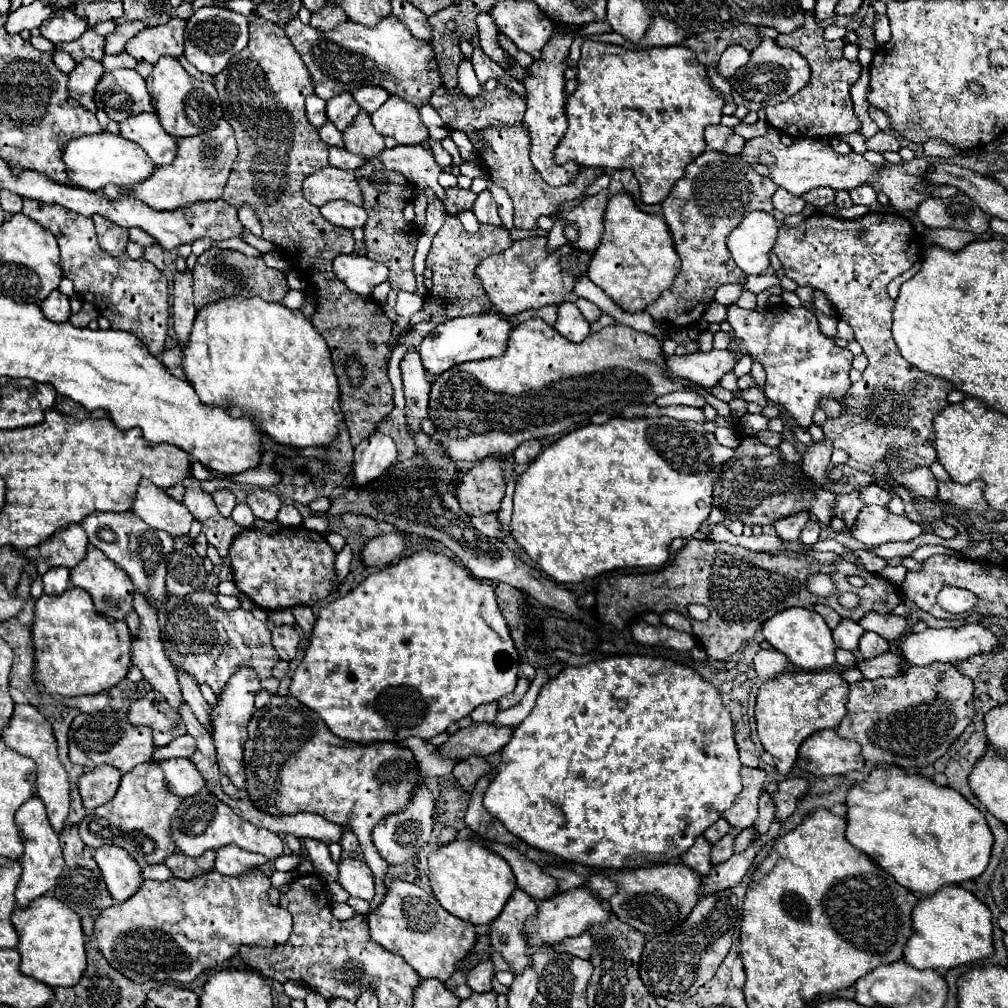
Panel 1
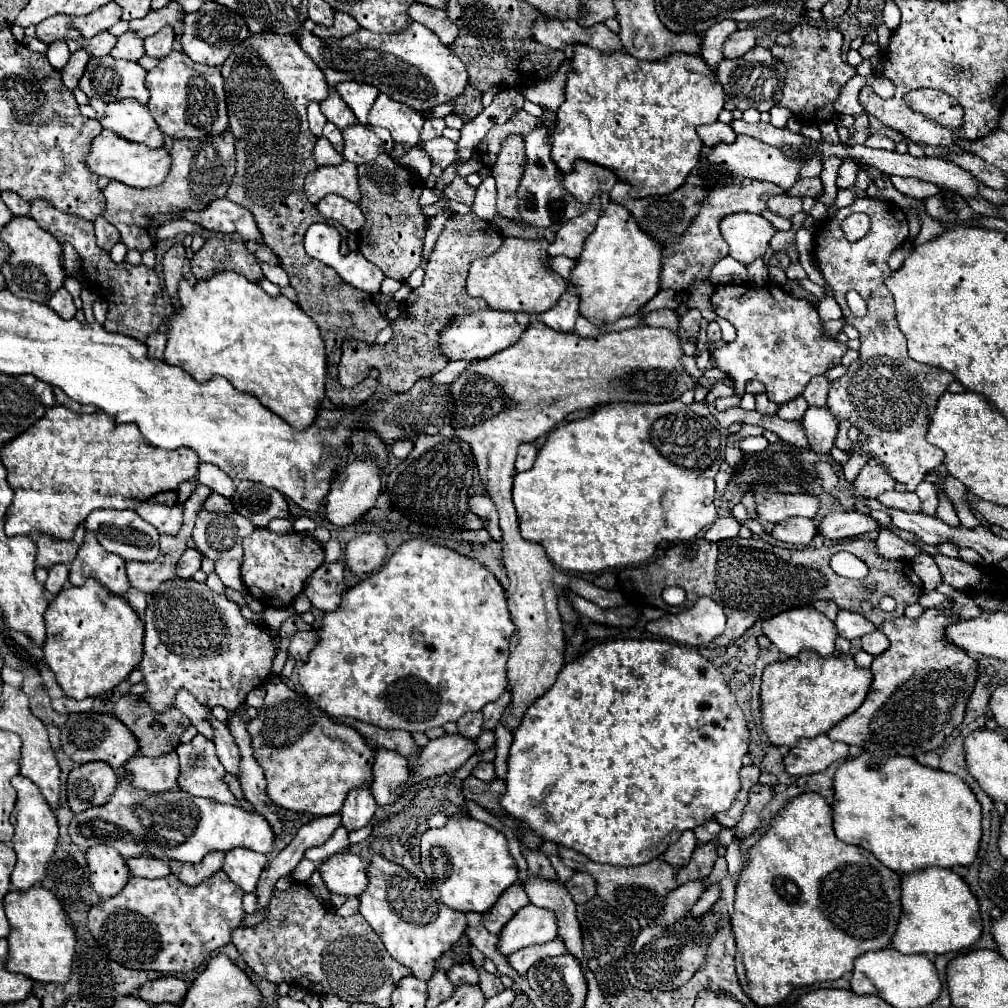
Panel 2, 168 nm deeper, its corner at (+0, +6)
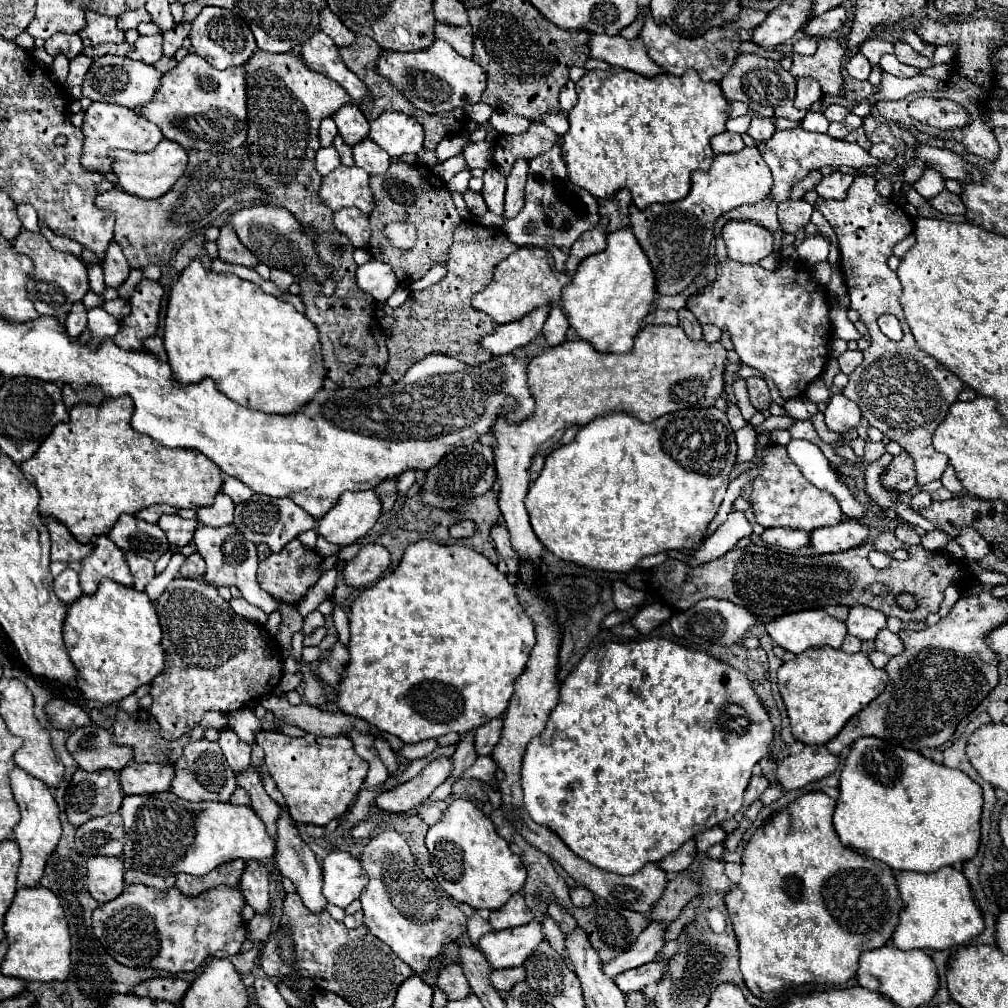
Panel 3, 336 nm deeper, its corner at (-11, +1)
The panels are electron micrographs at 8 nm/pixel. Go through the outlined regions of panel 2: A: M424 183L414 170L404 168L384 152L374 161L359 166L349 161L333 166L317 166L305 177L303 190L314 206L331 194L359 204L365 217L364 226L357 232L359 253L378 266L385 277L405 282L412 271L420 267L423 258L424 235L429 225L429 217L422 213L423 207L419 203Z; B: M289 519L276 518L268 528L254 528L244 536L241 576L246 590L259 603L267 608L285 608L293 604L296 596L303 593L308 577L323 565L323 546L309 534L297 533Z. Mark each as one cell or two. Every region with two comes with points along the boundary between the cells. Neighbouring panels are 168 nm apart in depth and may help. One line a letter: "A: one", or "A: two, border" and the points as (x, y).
A: two, border (357, 166), (360, 192), (359, 203)
B: two, border (267, 528), (279, 533), (294, 531)

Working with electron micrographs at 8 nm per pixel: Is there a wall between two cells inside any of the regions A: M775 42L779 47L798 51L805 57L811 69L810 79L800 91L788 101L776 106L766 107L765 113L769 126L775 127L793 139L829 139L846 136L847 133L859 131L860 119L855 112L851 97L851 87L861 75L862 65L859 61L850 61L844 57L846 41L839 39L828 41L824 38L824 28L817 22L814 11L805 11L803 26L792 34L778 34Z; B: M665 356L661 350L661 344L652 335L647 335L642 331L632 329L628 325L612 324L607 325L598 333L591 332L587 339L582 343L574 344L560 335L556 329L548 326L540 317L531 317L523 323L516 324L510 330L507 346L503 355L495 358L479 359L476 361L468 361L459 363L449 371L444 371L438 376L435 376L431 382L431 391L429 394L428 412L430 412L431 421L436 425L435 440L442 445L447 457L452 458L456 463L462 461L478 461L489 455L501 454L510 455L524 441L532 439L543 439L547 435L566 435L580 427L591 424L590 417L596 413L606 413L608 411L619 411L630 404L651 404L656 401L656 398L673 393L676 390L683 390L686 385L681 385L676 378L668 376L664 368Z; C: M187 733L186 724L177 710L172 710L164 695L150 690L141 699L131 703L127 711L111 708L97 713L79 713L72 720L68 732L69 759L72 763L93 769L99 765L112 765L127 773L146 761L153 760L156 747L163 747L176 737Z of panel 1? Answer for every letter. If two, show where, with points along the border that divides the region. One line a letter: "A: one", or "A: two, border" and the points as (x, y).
A: one
B: one
C: two, border (126, 711), (129, 722), (133, 725), (145, 725), (152, 732), (152, 742), (156, 746)

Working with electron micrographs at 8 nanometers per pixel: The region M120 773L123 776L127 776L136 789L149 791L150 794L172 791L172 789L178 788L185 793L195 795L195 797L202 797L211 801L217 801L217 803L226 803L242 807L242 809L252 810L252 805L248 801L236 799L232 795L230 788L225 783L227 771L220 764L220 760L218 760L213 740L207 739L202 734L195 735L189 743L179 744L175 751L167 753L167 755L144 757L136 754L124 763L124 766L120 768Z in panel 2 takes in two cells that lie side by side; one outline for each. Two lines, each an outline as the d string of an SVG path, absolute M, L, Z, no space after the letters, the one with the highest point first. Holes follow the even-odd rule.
M197 734L189 743L179 744L175 752L179 759L178 789L195 795L195 797L202 797L211 801L217 801L217 803L226 803L242 807L242 809L252 810L252 805L245 799L236 799L232 795L230 788L228 788L227 783L225 783L227 771L220 764L220 760L218 760L213 740L207 739L202 734Z
M175 751L160 757L144 757L136 754L120 768L136 789L154 792L177 789L179 759Z

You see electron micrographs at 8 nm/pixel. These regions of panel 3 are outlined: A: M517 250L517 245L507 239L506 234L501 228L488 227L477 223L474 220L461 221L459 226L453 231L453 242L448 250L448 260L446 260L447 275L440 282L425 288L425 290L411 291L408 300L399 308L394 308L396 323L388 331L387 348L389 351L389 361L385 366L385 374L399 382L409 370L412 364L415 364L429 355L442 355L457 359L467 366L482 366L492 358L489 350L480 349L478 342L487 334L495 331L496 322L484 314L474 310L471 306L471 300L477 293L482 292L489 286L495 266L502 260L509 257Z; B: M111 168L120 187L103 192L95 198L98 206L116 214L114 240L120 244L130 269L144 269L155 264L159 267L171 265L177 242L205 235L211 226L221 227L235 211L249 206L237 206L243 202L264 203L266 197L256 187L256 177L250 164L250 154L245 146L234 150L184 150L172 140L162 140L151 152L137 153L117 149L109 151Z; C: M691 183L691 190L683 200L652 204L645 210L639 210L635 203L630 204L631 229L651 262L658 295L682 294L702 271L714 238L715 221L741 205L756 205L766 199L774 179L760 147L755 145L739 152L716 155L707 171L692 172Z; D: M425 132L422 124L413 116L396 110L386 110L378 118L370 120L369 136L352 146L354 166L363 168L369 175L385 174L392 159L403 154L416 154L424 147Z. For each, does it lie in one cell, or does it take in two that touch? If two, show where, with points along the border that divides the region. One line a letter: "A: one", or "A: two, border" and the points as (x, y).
A: one
B: two, border (188, 151), (187, 164), (184, 171), (164, 194), (154, 198), (143, 198), (119, 188)
C: one
D: two, border (368, 137), (377, 143), (391, 159)

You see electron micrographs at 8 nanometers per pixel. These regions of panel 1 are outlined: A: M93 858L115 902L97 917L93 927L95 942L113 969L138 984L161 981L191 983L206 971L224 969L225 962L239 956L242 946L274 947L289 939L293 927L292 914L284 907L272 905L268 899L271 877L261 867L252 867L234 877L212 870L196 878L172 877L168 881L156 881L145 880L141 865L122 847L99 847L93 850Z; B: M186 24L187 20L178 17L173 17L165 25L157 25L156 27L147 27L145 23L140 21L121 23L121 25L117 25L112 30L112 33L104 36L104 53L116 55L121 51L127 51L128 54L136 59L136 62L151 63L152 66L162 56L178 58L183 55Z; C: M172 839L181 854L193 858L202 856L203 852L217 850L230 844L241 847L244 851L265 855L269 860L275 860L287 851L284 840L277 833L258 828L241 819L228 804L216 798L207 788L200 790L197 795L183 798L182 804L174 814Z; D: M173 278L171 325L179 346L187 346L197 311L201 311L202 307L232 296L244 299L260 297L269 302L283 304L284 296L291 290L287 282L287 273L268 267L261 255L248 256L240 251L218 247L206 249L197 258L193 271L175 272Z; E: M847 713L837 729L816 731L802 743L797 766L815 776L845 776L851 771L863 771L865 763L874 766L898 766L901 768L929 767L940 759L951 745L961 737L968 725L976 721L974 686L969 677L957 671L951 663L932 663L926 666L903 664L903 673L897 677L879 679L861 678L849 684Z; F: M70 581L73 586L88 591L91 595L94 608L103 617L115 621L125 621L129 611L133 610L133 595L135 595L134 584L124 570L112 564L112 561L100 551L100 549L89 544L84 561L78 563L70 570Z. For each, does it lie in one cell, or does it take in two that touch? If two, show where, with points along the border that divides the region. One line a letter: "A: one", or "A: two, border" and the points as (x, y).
A: two, border (144, 879), (136, 892), (125, 900), (115, 902)
B: two, border (146, 26), (125, 43), (125, 50)
C: one
D: two, border (191, 271), (192, 304), (197, 310)
E: two, border (836, 729), (841, 736), (858, 743), (860, 754), (865, 762)
F: one

